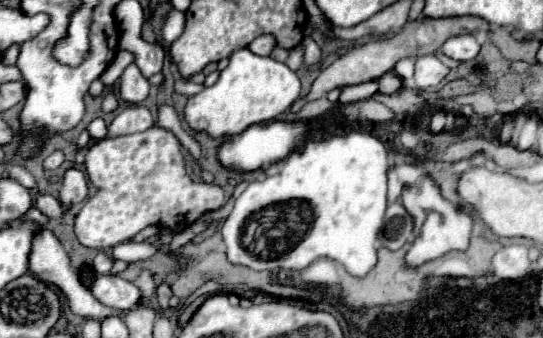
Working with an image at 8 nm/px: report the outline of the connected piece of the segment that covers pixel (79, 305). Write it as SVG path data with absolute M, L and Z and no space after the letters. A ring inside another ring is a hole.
M40 226L38 234L34 234L34 242L32 242L32 250L30 250L30 272L40 278L42 282L46 284L52 284L52 286L58 286L58 290L66 296L68 300L68 306L74 314L82 316L82 318L96 318L96 320L102 320L102 318L108 318L114 314L114 310L110 310L108 306L102 306L92 294L88 288L84 288L84 284L80 282L78 274L72 272L72 266L70 266L70 258L66 254L66 250L62 248L62 244L58 242L58 238L46 230L44 226Z

